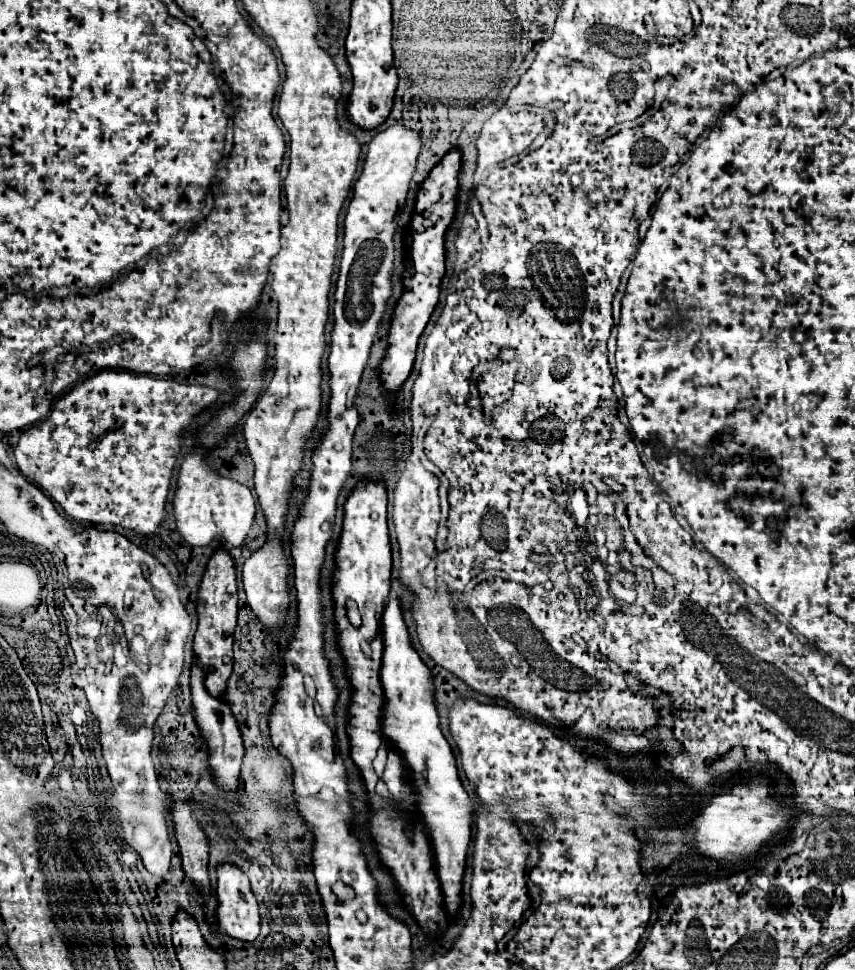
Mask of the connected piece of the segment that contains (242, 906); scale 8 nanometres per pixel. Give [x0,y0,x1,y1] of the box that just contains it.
[218,864,260,942]

